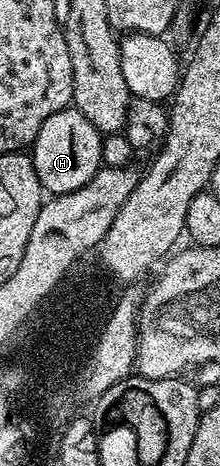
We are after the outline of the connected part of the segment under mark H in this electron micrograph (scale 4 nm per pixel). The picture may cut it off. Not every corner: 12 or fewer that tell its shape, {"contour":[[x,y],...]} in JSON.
{"contour":[[71,106],[32,145],[50,196],[85,186],[103,167],[104,136]]}

